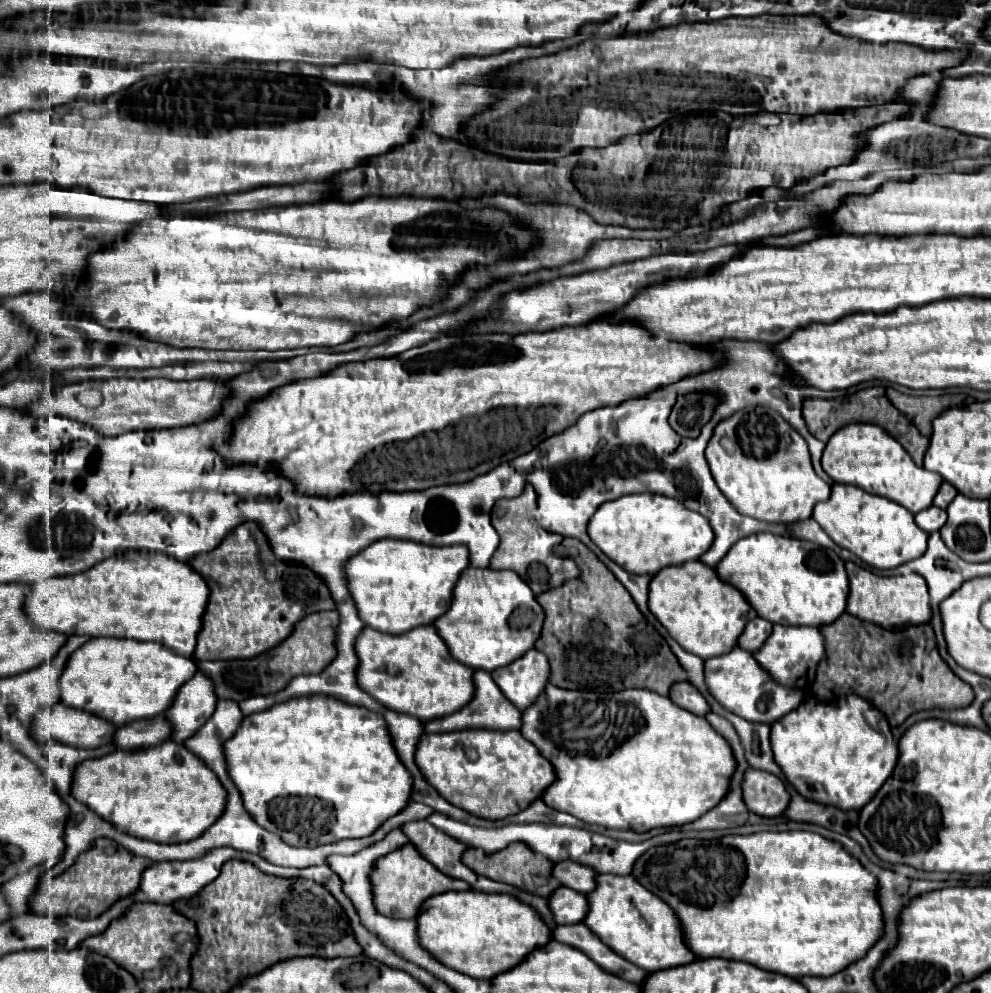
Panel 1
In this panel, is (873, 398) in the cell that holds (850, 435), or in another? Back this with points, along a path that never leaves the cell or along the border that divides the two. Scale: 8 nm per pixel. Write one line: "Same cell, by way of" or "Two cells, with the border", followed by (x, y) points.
Two cells, with the border (826, 443), (843, 426), (848, 426), (852, 423), (871, 423), (884, 428), (906, 450)

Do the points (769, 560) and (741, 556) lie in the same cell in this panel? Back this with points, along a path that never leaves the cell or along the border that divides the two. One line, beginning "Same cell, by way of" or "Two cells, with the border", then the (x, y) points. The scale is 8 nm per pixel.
Same cell, by way of (757, 556), (745, 559)

